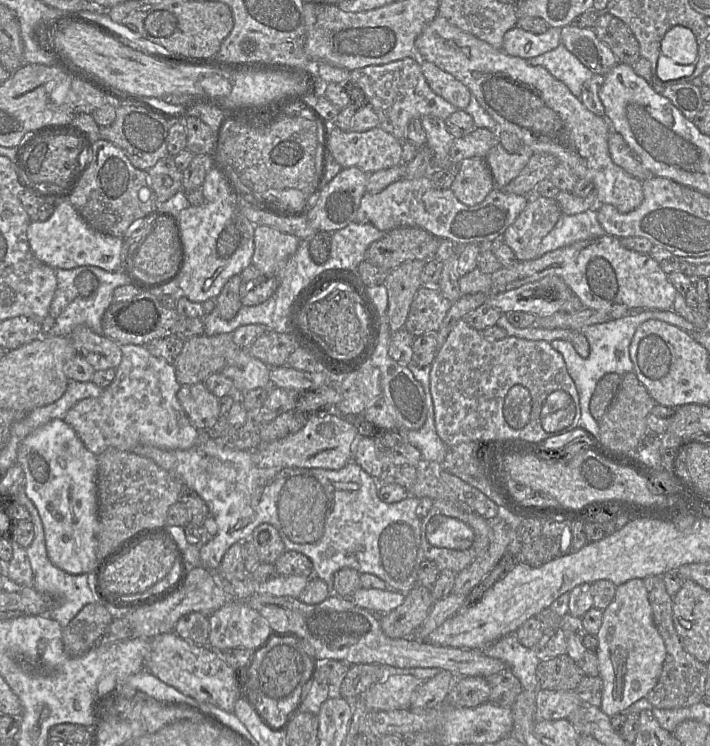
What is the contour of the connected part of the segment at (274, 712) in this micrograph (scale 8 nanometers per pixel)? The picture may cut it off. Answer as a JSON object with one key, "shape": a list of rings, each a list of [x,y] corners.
{"shape":[[[298,637],[273,638],[265,648],[253,654],[247,682],[243,687],[243,697],[270,728],[283,729],[292,714],[298,710],[304,686],[312,679],[315,662],[317,660],[313,649]]]}

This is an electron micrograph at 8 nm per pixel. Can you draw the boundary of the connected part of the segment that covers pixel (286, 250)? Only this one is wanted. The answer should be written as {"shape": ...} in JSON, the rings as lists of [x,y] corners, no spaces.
{"shape":[[[255,225],[251,264],[264,276],[276,276],[296,252],[300,239],[265,225]]]}

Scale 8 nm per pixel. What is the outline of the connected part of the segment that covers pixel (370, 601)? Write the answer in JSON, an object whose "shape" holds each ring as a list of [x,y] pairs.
{"shape":[[[361,587],[353,594],[351,600],[361,608],[384,615],[402,605],[405,598],[406,595],[400,592]]]}

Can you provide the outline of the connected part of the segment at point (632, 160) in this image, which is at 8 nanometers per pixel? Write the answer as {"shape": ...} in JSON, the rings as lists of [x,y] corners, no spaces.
{"shape":[[[613,127],[608,135],[608,149],[612,161],[633,177],[640,181],[656,177],[642,165],[637,155]]]}

